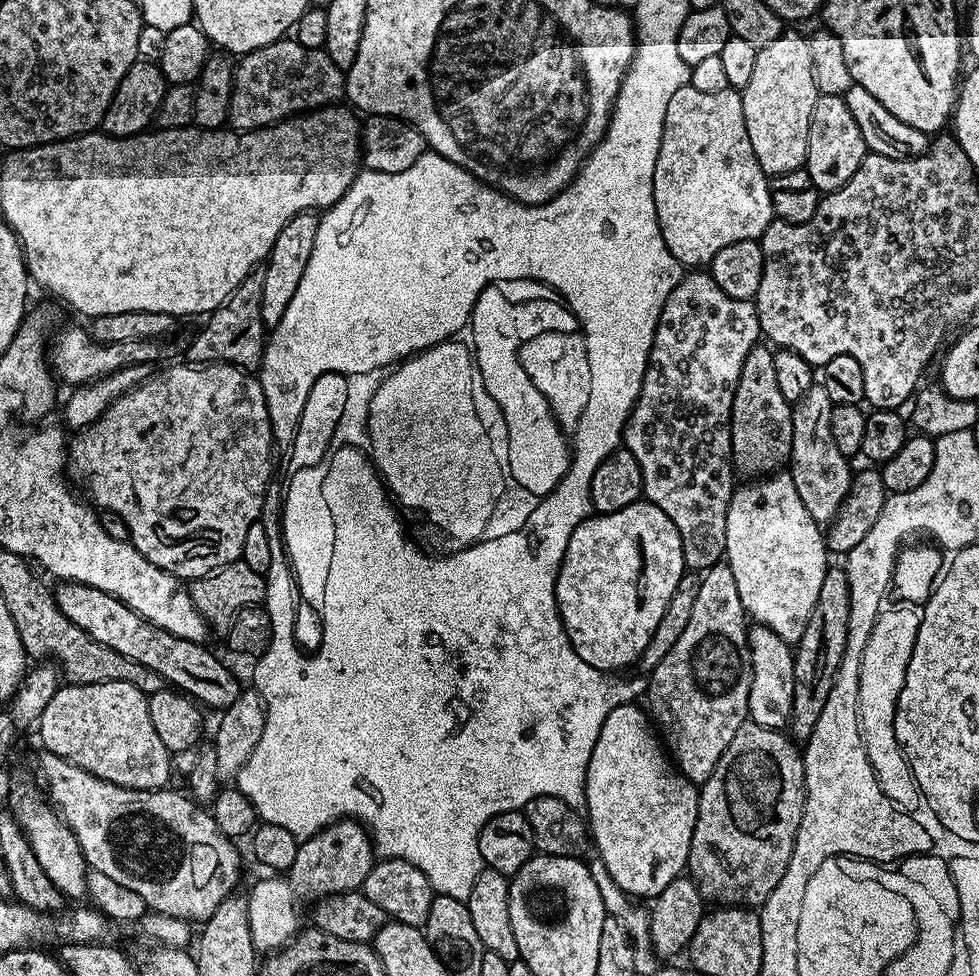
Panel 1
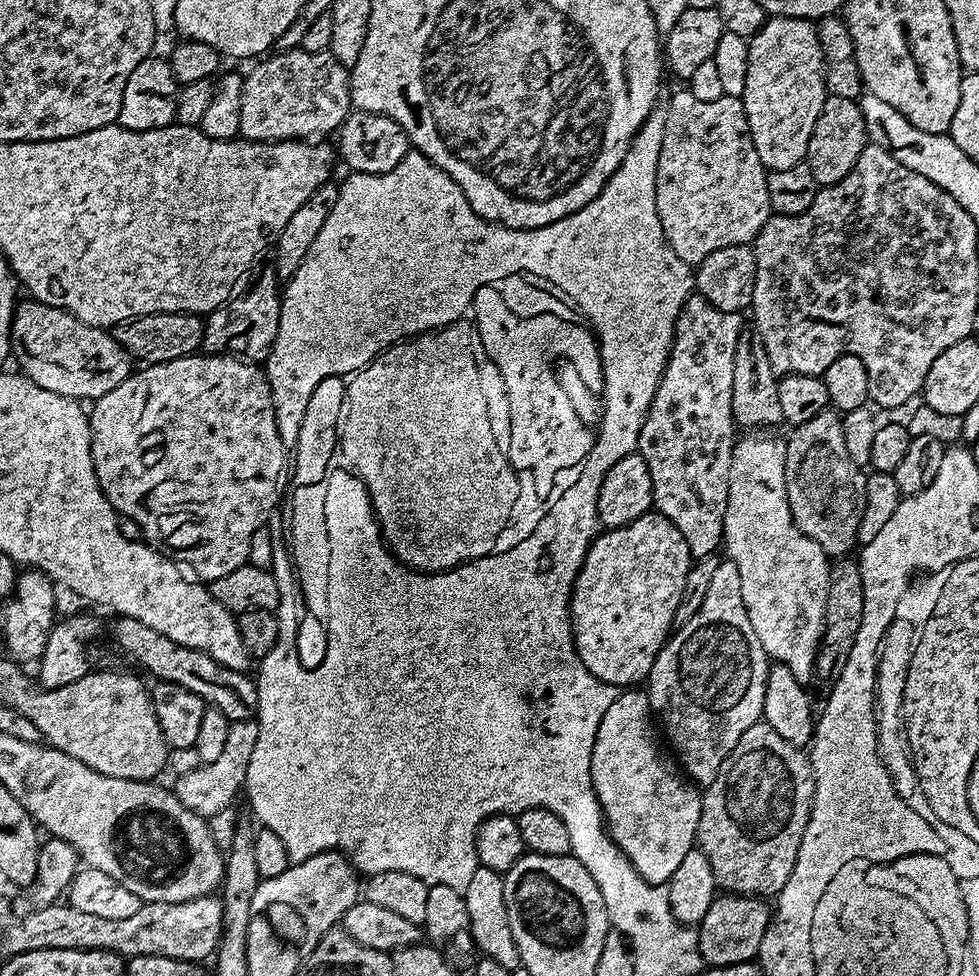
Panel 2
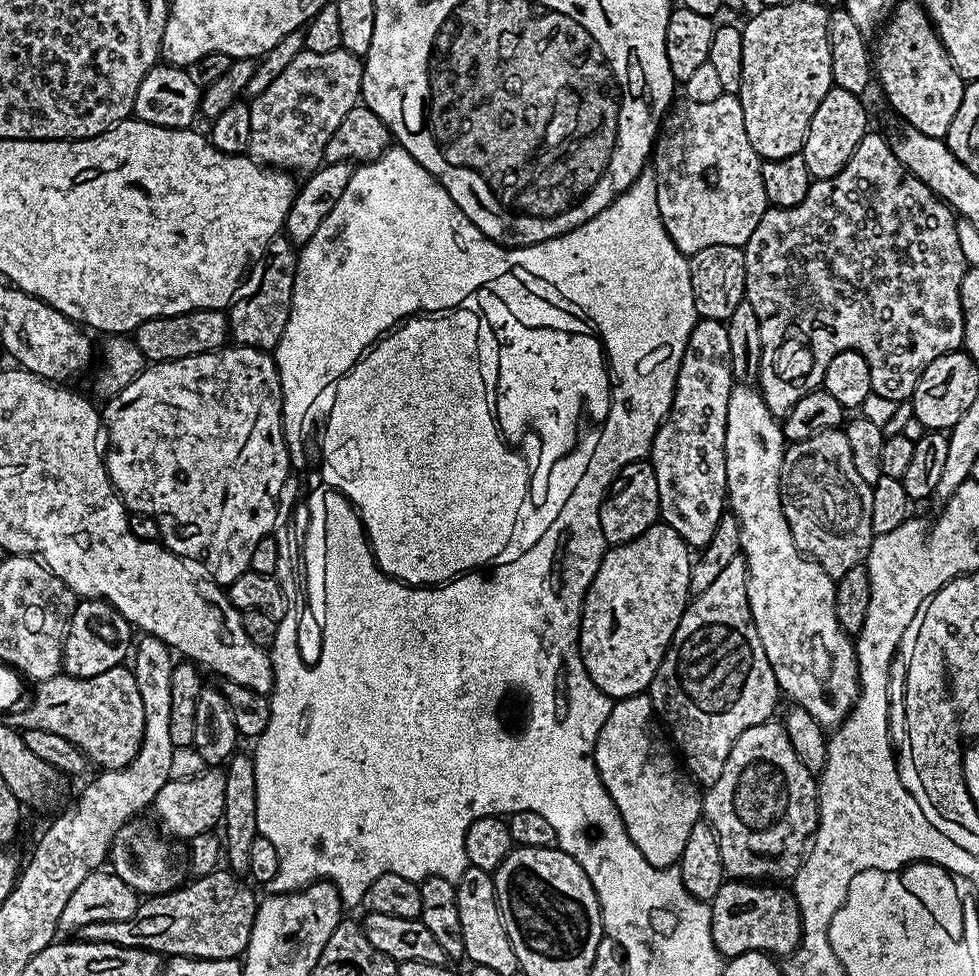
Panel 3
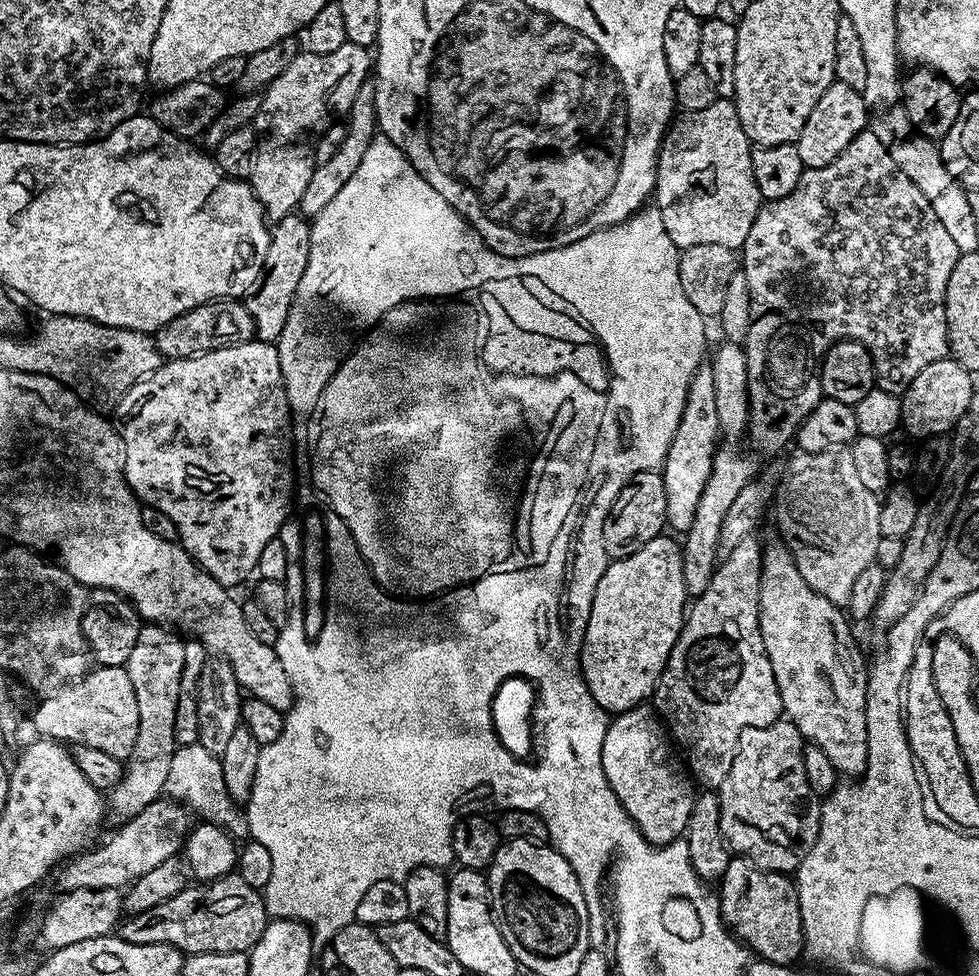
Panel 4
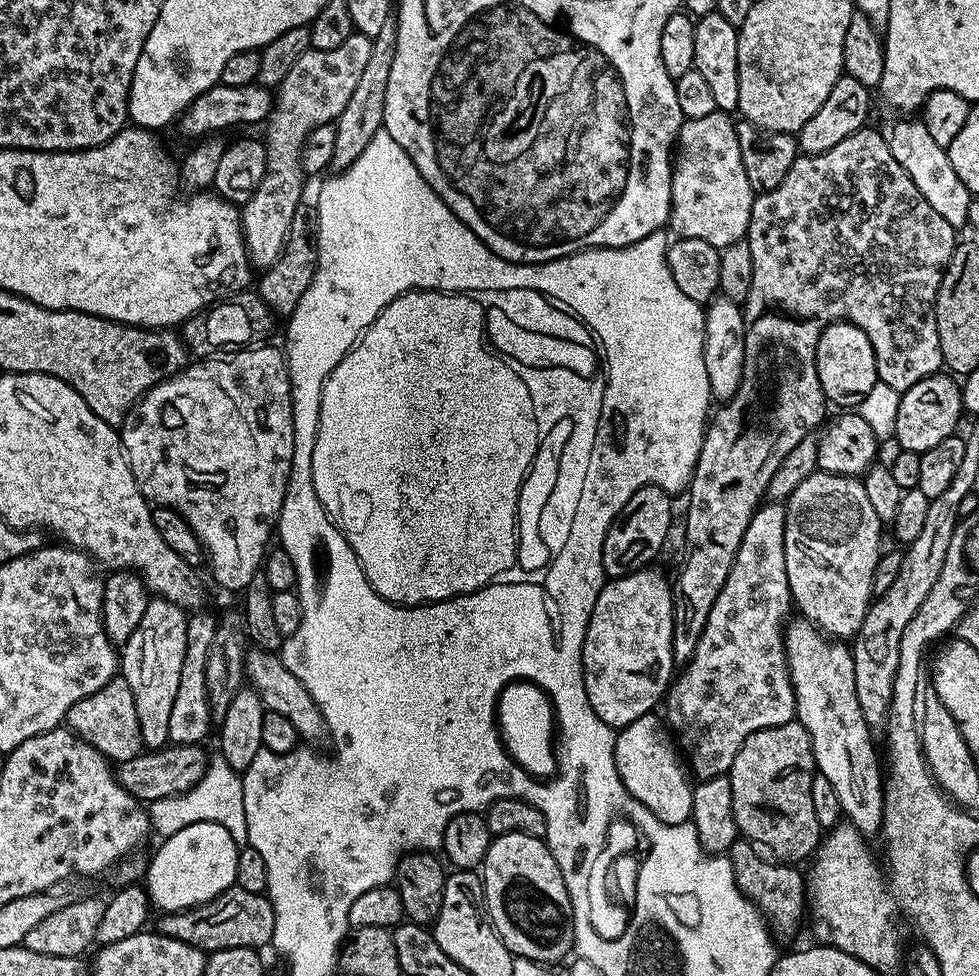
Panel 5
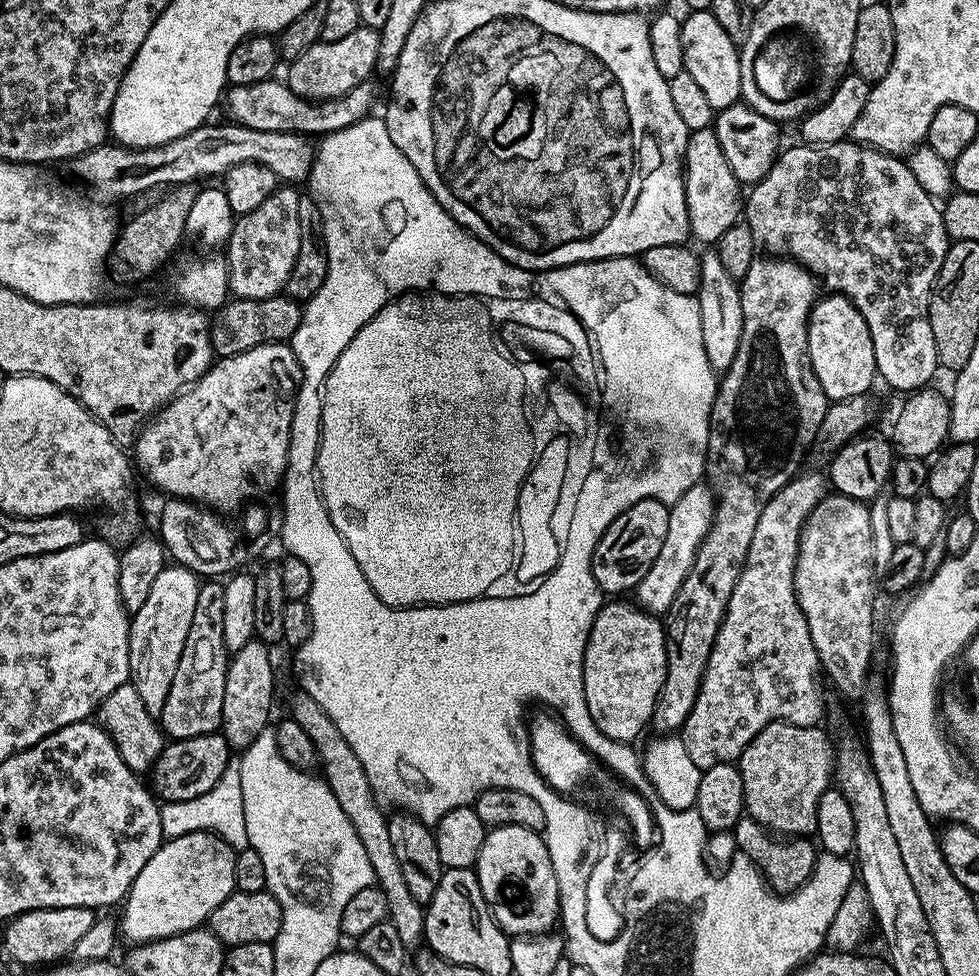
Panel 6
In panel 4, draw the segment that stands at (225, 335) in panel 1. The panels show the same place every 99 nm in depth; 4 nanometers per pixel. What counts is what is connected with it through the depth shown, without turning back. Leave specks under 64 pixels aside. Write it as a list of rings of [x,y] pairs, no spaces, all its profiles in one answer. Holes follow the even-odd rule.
[[[291,212],[275,221],[270,228],[270,246],[266,250],[266,262],[247,296],[242,302],[254,322],[254,336],[257,340],[275,342],[279,340],[298,290],[302,274],[306,274],[306,262],[310,258],[310,234],[312,226],[309,217]]]

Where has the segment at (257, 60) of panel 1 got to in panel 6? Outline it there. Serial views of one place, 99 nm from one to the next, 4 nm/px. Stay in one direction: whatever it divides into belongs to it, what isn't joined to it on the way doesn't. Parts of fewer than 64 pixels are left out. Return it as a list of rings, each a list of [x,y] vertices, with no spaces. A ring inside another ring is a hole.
[[[361,26],[346,38],[338,38],[338,42],[321,42],[310,46],[306,54],[287,65],[286,83],[294,94],[310,101],[329,100],[344,96],[354,86],[369,79],[376,72],[378,58],[378,42],[380,34],[377,29]],[[277,187],[276,192],[258,206],[258,210],[239,217],[233,223],[226,245],[226,259],[228,287],[235,299],[265,300],[284,292],[302,242],[302,226],[298,222],[300,197],[301,193],[295,187]]]

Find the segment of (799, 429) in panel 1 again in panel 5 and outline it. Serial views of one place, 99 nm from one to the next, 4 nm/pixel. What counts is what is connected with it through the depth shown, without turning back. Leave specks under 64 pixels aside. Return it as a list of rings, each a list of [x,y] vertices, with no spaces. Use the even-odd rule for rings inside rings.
[[[817,470],[795,487],[784,505],[783,554],[795,607],[825,635],[839,640],[853,639],[872,601],[874,567],[882,555],[880,540],[884,528],[867,498],[863,481]]]

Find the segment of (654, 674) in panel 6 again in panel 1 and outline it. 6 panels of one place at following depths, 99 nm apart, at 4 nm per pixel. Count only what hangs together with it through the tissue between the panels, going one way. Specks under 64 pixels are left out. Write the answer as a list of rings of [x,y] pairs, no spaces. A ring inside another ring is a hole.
[[[641,498],[630,506],[622,506],[622,510],[589,515],[587,520],[577,526],[574,534],[570,534],[570,546],[566,546],[566,554],[564,561],[560,563],[560,573],[556,583],[556,605],[560,611],[560,621],[564,623],[564,629],[574,650],[578,650],[578,658],[582,658],[582,662],[590,662],[590,666],[605,674],[619,673],[619,668],[628,668],[631,664],[633,667],[646,650],[646,646],[650,646],[650,638],[654,638],[654,630],[658,630],[658,622],[662,622],[662,618],[668,613],[670,598],[674,598],[674,590],[678,590],[678,582],[684,577],[685,571],[682,538],[674,522],[670,522],[670,518],[666,518],[666,514],[662,514],[662,510],[658,510],[658,506],[654,506],[648,500]]]

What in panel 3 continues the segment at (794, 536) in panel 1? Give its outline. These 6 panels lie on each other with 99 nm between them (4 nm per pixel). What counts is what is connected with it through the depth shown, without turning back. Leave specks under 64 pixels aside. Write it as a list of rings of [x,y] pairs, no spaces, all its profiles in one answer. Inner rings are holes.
[[[736,384],[730,394],[730,406],[726,406],[726,486],[728,487],[727,503],[730,505],[731,515],[735,516],[740,524],[740,551],[748,567],[748,601],[750,602],[750,614],[754,618],[754,626],[758,630],[758,638],[762,638],[762,650],[766,650],[766,658],[770,658],[770,670],[774,670],[776,685],[781,693],[792,699],[791,703],[797,708],[806,710],[810,718],[817,720],[825,730],[831,730],[841,724],[848,717],[849,710],[860,697],[860,679],[858,678],[858,662],[856,661],[856,645],[853,637],[842,630],[836,613],[836,580],[817,564],[801,552],[794,542],[790,526],[783,514],[783,506],[780,501],[780,475],[782,474],[783,456],[786,449],[784,429],[781,421],[773,416],[772,411],[766,406],[759,387],[751,384]]]

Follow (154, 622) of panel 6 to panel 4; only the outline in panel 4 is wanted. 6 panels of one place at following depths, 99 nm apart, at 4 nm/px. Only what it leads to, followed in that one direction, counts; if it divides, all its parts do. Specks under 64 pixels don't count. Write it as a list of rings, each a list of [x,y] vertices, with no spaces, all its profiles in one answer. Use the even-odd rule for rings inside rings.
[[[145,623],[138,634],[138,642],[134,642],[134,651],[126,665],[130,674],[130,683],[134,686],[134,698],[138,702],[138,742],[134,742],[134,750],[124,765],[124,776],[118,786],[114,786],[106,796],[106,804],[117,816],[117,821],[129,820],[137,816],[143,808],[161,799],[166,786],[166,774],[169,773],[171,759],[177,750],[174,738],[174,714],[178,711],[178,690],[182,682],[182,658],[185,641],[175,631],[158,624]]]

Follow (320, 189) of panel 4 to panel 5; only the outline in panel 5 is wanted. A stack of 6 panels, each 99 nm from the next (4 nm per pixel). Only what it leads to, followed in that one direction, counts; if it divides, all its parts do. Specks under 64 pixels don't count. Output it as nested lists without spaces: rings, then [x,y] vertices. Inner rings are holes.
[[[385,30],[373,39],[370,59],[366,61],[358,86],[354,86],[354,94],[350,94],[350,102],[346,102],[342,114],[334,121],[336,137],[334,138],[334,158],[331,162],[333,169],[343,170],[351,166],[358,160],[358,154],[366,150],[374,134],[383,129],[386,85],[390,83],[390,66],[394,63],[395,45],[396,33],[392,30]]]

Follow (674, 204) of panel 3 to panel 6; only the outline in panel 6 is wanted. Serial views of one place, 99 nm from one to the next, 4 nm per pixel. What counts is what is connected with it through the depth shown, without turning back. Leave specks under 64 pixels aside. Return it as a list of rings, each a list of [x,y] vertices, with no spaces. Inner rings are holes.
[[[703,128],[689,135],[684,151],[684,189],[691,235],[708,244],[704,246],[715,245],[716,240],[741,219],[742,185],[734,178],[734,170],[730,170],[730,162],[726,162],[726,154],[722,154],[722,146],[718,146],[712,128]]]

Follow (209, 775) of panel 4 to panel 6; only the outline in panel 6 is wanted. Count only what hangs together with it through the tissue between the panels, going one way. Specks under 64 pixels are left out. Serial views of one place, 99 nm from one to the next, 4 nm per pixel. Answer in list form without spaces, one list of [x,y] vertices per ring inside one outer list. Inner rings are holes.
[[[232,759],[214,790],[210,790],[201,797],[174,803],[167,801],[160,807],[160,821],[165,839],[181,837],[182,834],[208,831],[213,832],[221,840],[227,842],[233,851],[248,848],[249,835],[246,834],[245,796],[243,763],[239,759]]]

